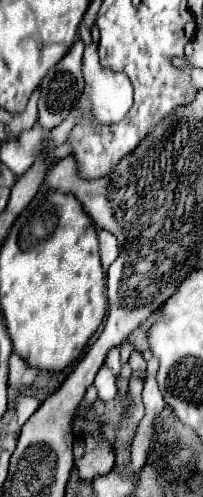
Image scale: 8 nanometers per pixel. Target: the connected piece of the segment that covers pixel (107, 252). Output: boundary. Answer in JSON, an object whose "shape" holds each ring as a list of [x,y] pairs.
{"shape":[[[99,231],[99,251],[101,251],[101,263],[107,269],[117,259],[117,241],[113,233]]]}

